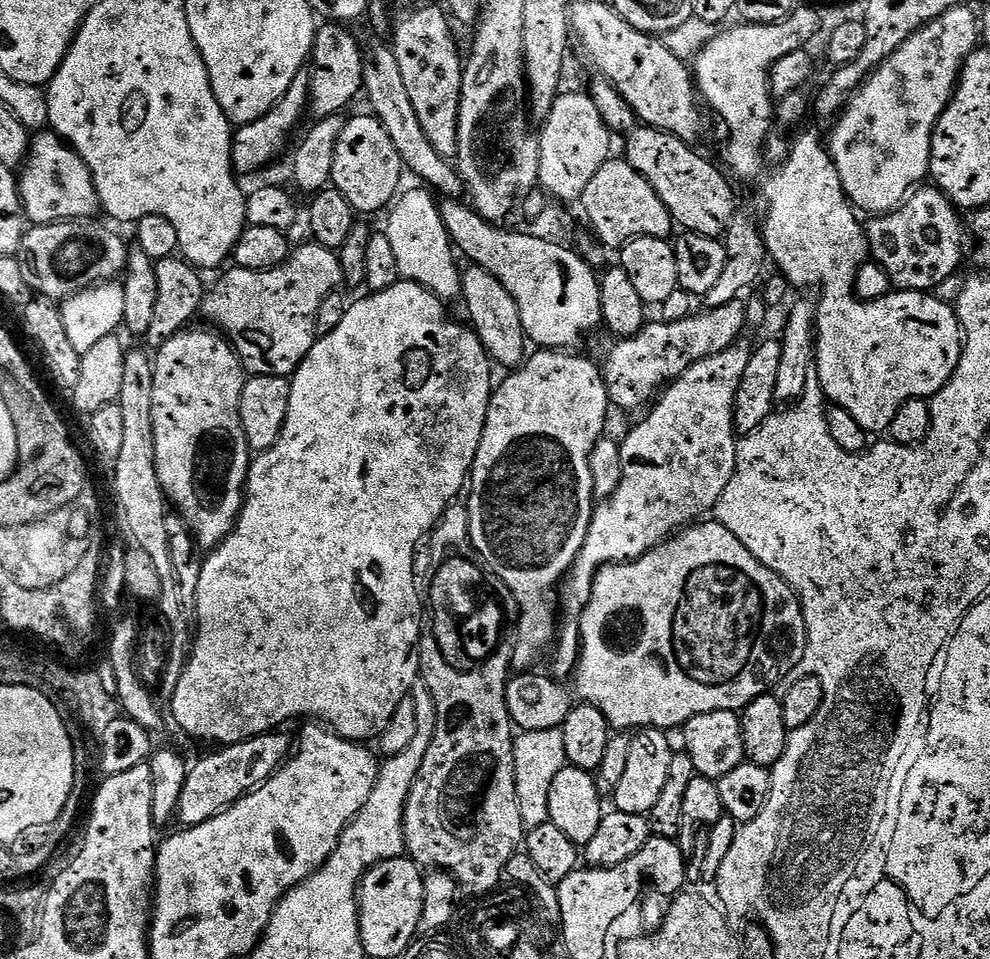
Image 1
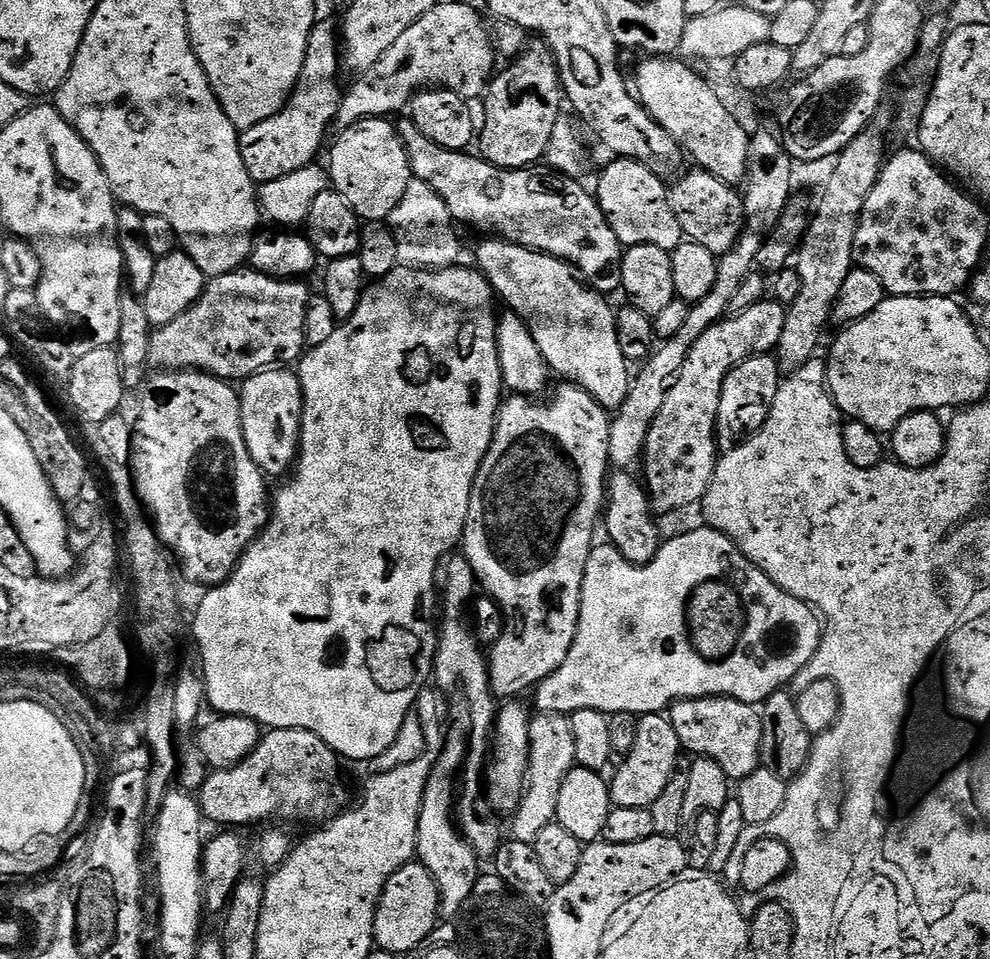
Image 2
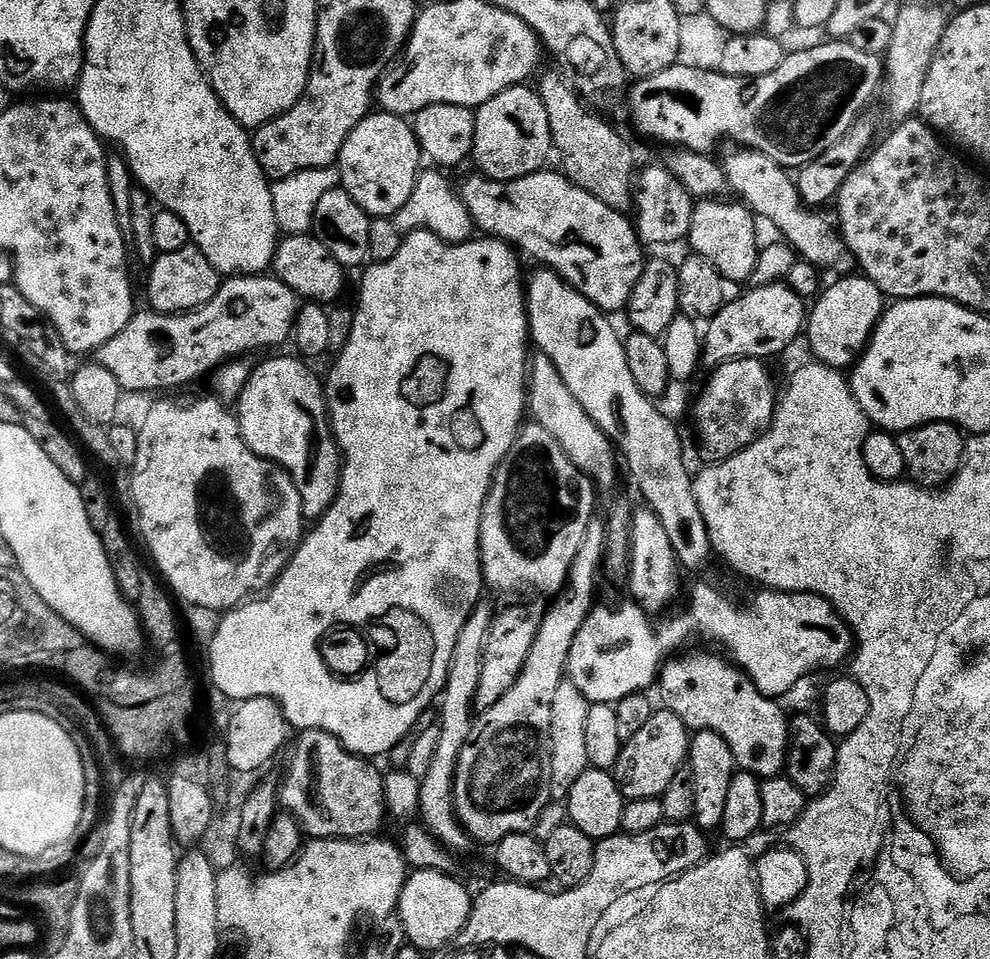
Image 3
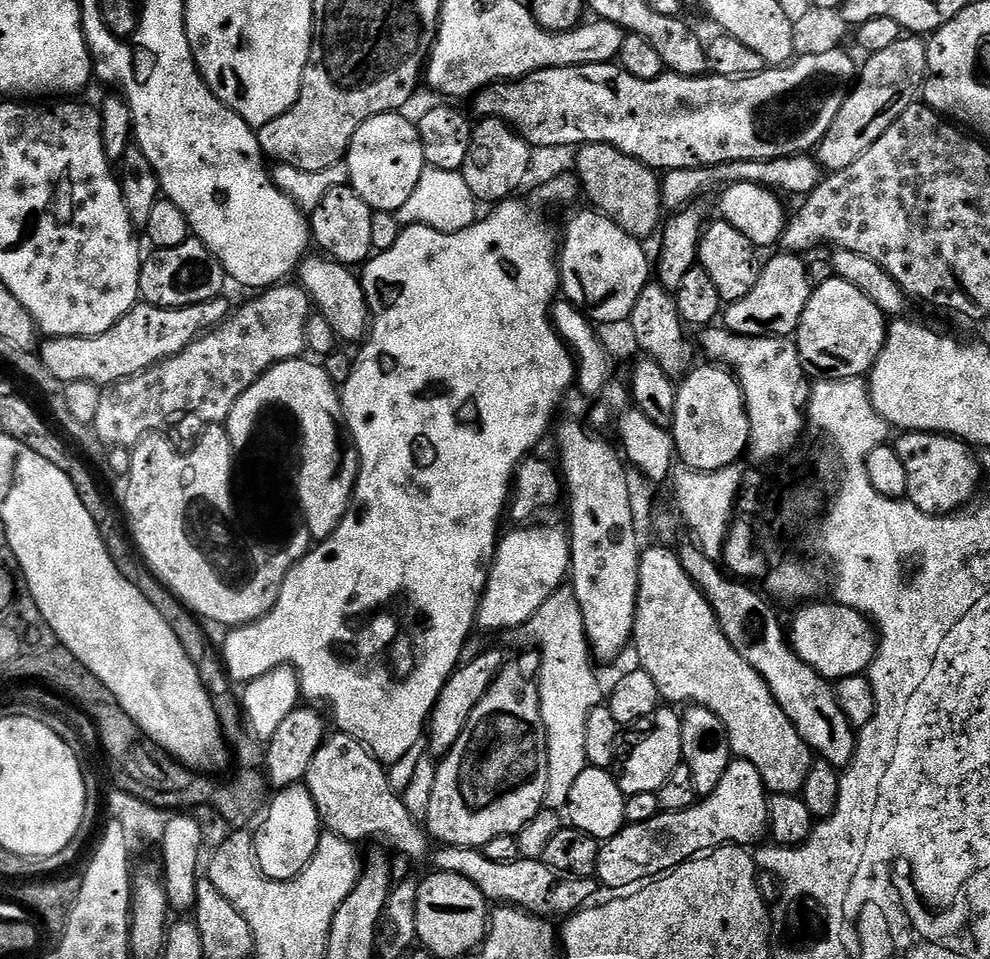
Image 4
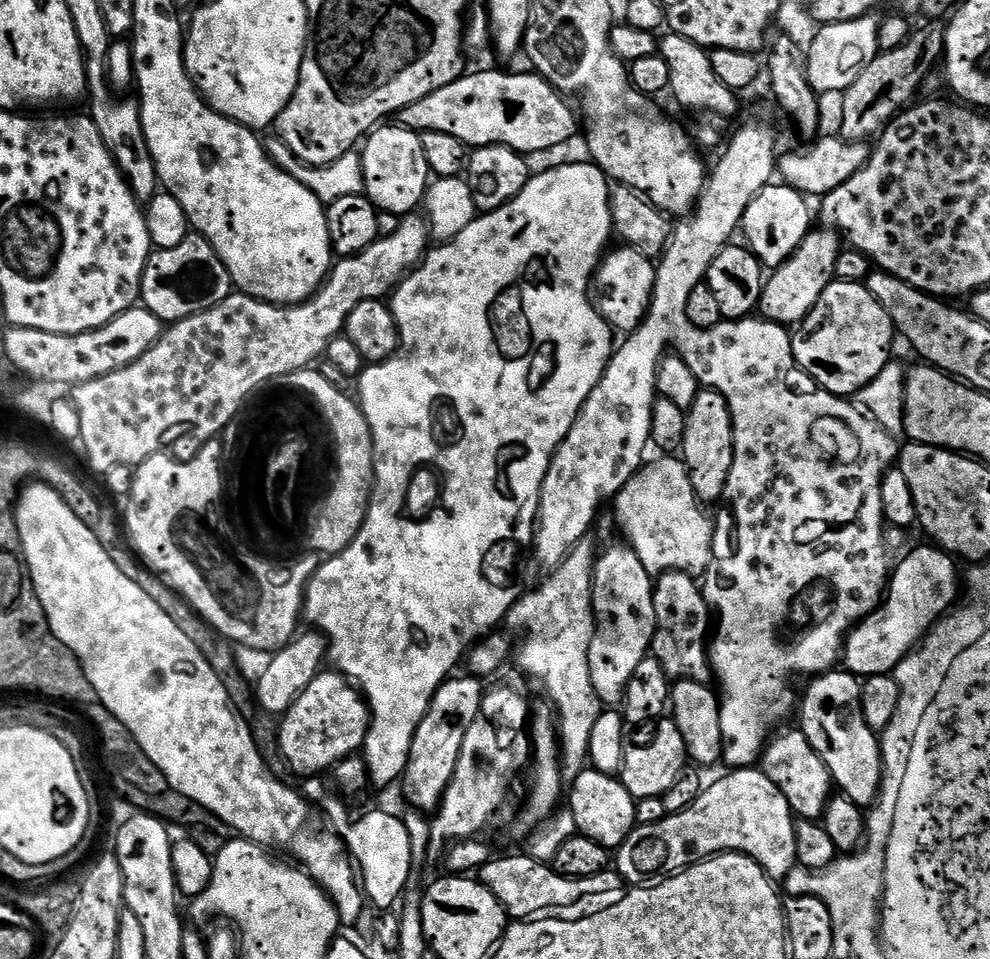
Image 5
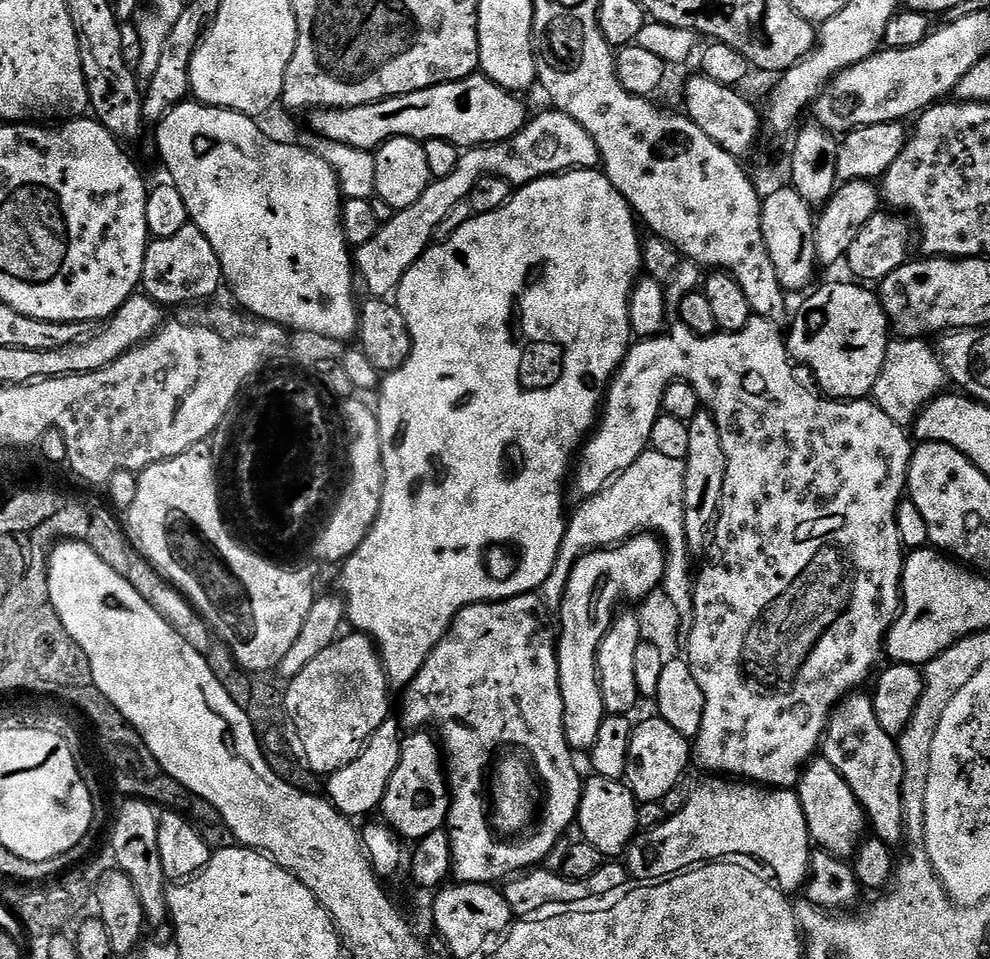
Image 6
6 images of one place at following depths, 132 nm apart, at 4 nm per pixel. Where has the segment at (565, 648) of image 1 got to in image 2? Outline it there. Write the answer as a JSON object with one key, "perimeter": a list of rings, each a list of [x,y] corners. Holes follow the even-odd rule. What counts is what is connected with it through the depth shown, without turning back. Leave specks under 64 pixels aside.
{"perimeter":[[[765,298],[750,306],[750,310],[729,315],[720,323],[710,326],[710,330],[706,330],[706,334],[702,334],[698,342],[694,342],[690,354],[686,354],[686,366],[682,366],[678,378],[672,383],[672,389],[666,394],[666,402],[662,402],[662,410],[658,410],[658,418],[654,418],[654,426],[650,426],[650,434],[646,438],[642,457],[642,480],[651,499],[653,513],[676,512],[679,508],[688,508],[691,504],[699,505],[703,501],[714,478],[718,459],[716,423],[724,379],[730,374],[730,370],[737,368],[743,360],[775,353],[780,347],[782,330],[785,327],[785,305],[779,304],[775,298]]]}

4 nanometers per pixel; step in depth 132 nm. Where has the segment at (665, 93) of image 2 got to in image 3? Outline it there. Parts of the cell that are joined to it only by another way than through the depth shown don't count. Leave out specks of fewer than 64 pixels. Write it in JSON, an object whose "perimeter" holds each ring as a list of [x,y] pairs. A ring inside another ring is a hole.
{"perimeter":[[[732,150],[722,167],[728,187],[734,193],[737,192],[739,199],[752,209],[753,213],[761,221],[769,220],[783,239],[791,244],[792,251],[801,261],[815,264],[821,270],[829,268],[836,274],[848,274],[853,271],[854,257],[848,249],[848,243],[844,237],[824,216],[819,216],[819,211],[813,210],[805,204],[797,188],[797,181],[790,175],[789,169],[784,168],[778,162],[766,158],[766,154],[751,150]]]}

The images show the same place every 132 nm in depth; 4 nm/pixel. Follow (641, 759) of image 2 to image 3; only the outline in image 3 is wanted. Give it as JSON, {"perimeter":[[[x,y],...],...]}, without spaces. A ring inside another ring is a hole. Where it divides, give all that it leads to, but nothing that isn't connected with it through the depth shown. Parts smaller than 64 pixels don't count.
{"perimeter":[[[667,710],[653,711],[650,722],[646,722],[642,730],[638,730],[623,741],[620,757],[614,769],[616,785],[620,787],[620,793],[623,794],[625,801],[655,800],[663,797],[665,790],[681,775],[680,767],[682,769],[685,767],[689,743],[690,730],[682,722],[682,718],[678,718],[678,714]]]}

